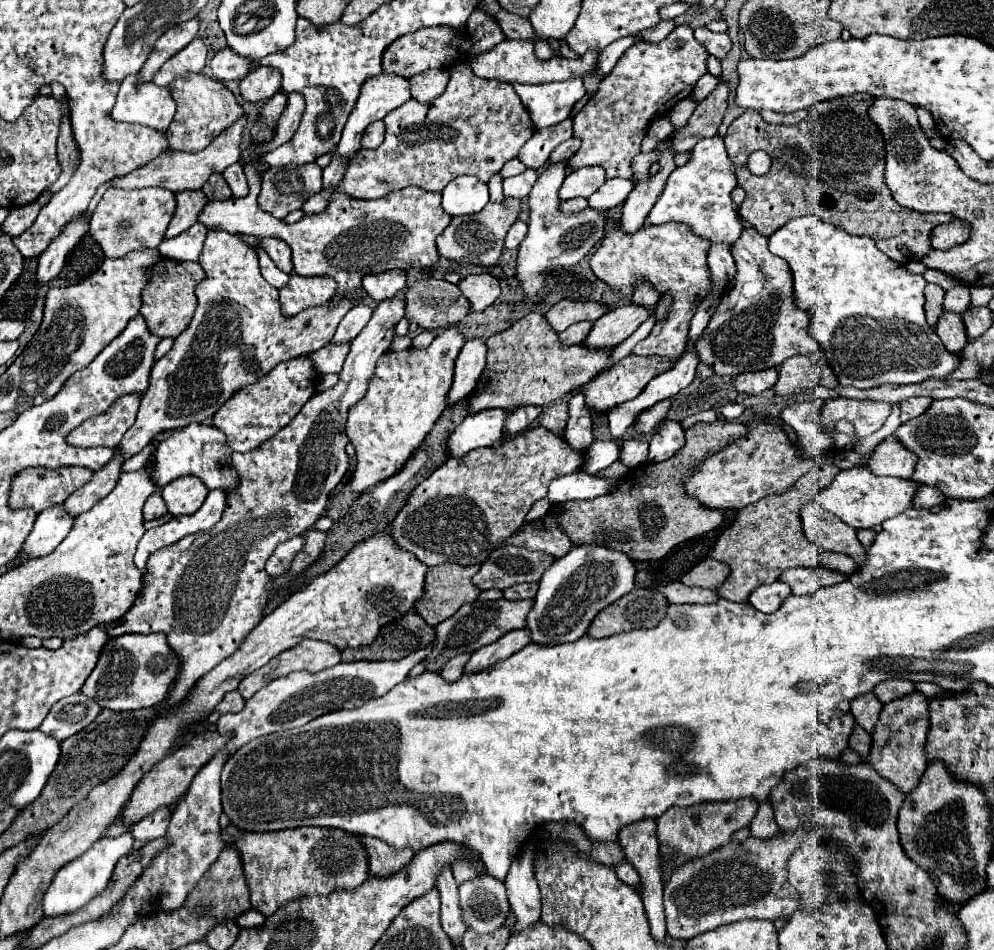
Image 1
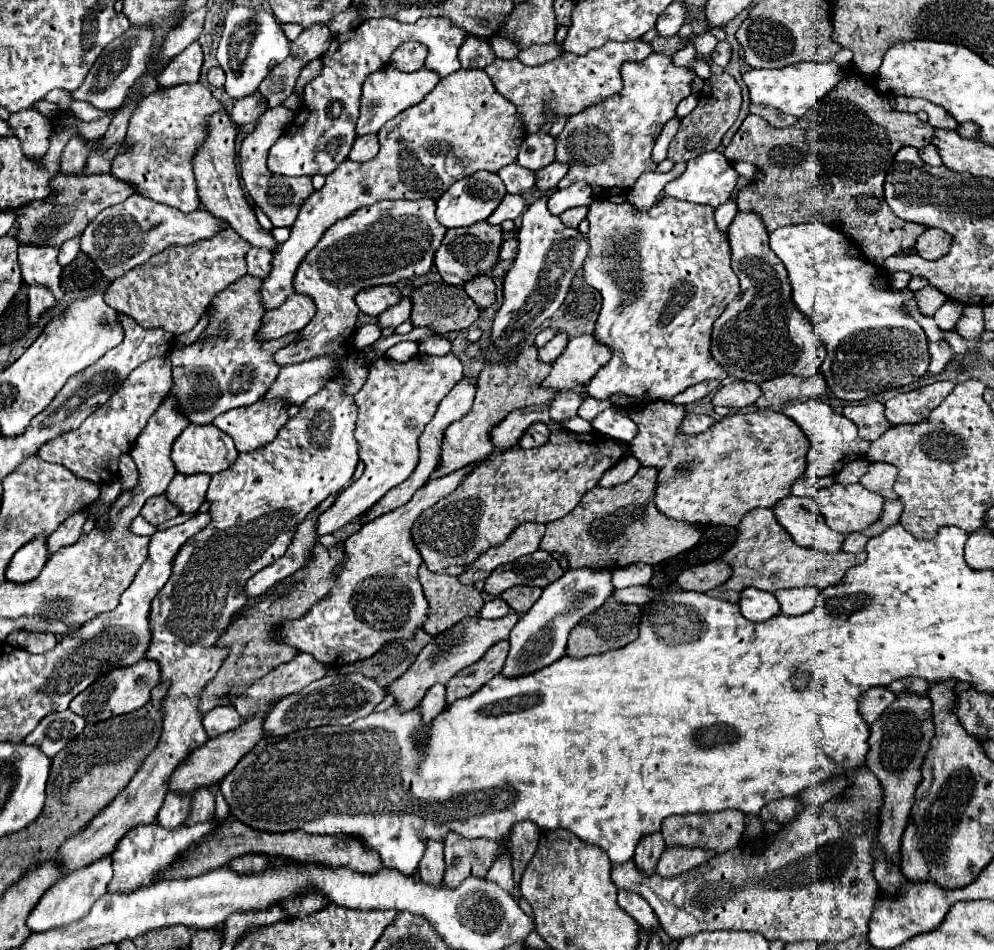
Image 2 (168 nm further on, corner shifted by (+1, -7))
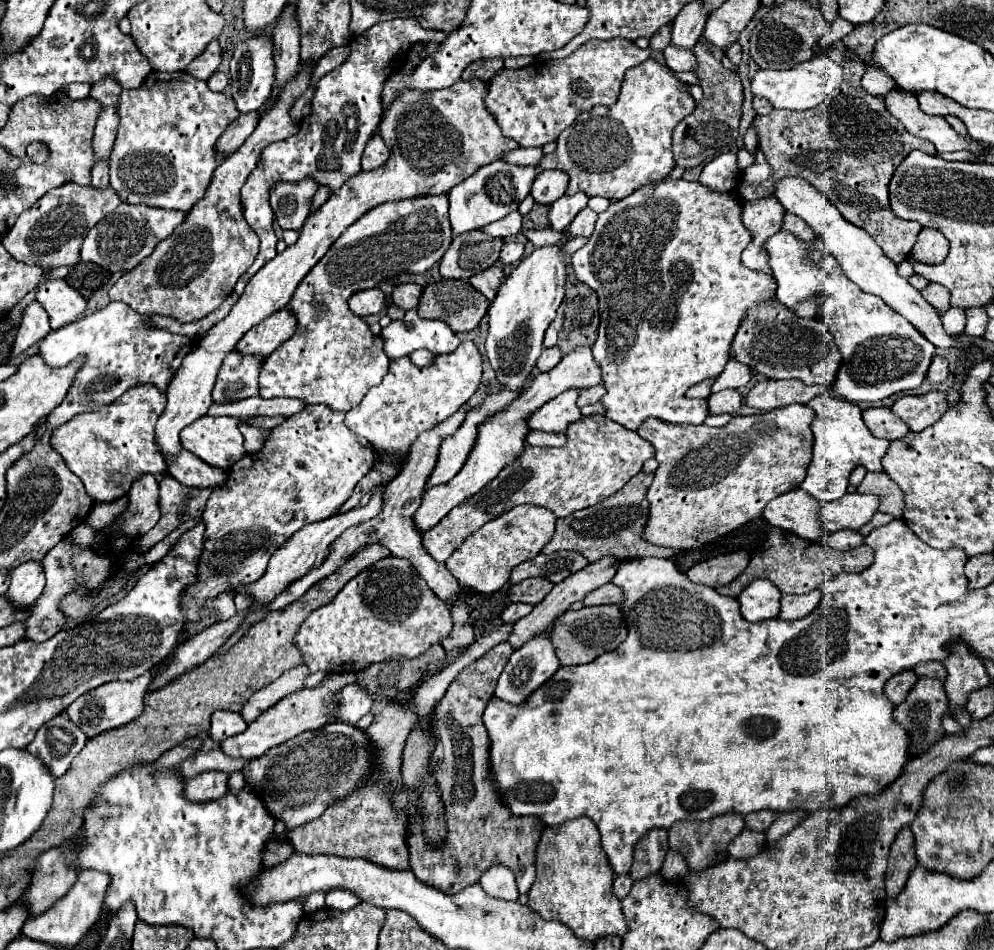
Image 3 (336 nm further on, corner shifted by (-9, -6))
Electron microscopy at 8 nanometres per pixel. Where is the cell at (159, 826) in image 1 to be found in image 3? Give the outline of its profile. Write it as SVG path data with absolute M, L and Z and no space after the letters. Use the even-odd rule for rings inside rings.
M204 771L186 783L186 795L192 801L212 801L228 793L228 773Z

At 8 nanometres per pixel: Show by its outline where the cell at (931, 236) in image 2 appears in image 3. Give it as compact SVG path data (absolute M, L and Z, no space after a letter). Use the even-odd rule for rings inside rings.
M922 229L920 237L916 241L916 245L910 251L910 257L920 261L920 263L928 263L928 265L938 265L946 259L948 255L948 239L936 231L936 229Z

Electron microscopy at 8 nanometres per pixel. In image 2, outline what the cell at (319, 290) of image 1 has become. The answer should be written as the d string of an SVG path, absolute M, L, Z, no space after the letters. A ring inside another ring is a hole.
M294 292L290 298L286 298L282 306L264 314L264 326L260 330L260 336L262 340L282 338L290 332L302 330L310 318L314 318L314 302L310 302L308 296Z

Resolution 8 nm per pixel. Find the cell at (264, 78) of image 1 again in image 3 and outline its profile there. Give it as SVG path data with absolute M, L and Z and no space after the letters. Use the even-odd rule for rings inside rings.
M256 111L252 113L242 113L226 131L224 135L218 139L216 143L216 157L218 159L226 159L228 155L232 155L248 137L250 133L256 129L258 125L258 115Z

